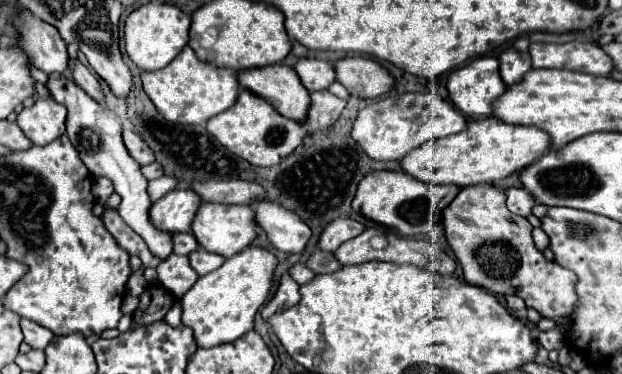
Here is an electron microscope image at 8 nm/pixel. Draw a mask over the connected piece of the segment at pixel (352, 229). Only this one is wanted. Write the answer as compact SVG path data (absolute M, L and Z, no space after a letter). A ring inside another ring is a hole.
M339 217L339 219L333 219L325 231L321 233L321 239L319 239L319 249L321 251L329 251L329 253L335 253L345 241L361 235L361 231L365 231L365 225L355 221L355 219L349 219L349 217Z

